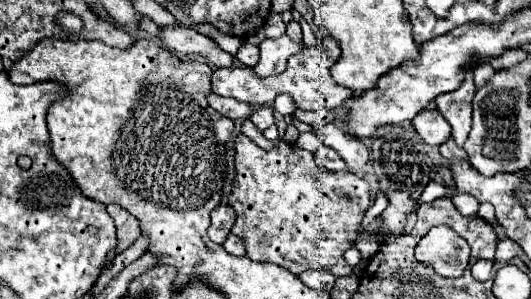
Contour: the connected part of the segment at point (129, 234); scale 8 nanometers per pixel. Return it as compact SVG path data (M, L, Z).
M109 204L109 206L107 206L107 212L109 212L111 218L115 220L115 228L117 228L117 246L115 246L115 250L111 250L111 252L107 254L107 260L105 260L103 268L113 266L113 258L115 258L117 254L121 254L125 248L129 248L129 246L141 236L137 220L135 220L127 210L123 210L123 208L117 206L117 204Z

